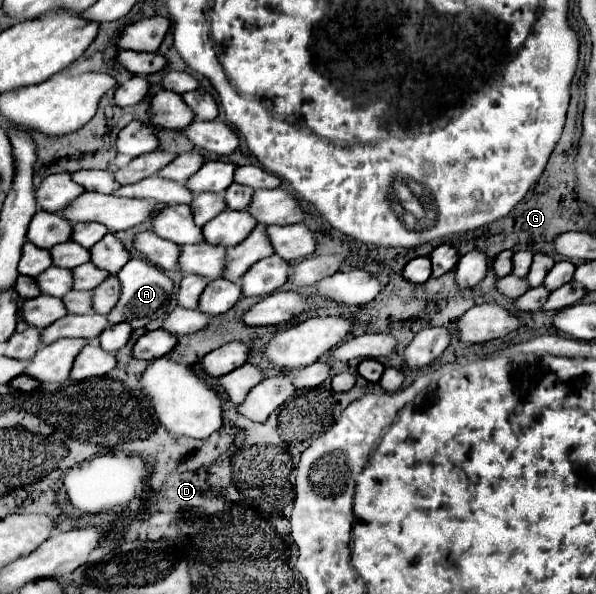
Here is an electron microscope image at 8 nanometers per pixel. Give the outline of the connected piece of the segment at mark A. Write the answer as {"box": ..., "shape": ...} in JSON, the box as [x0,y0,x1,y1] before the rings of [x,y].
{"box":[108,259,174,329],"shape":[[[130,259],[120,271],[118,271],[118,279],[122,283],[122,295],[118,305],[108,313],[108,321],[110,325],[116,323],[130,323],[134,329],[146,327],[150,321],[154,321],[156,317],[164,315],[170,307],[170,301],[174,297],[174,283],[170,277],[164,275],[164,271],[156,269],[156,265],[152,265],[150,261],[142,259]]]}

